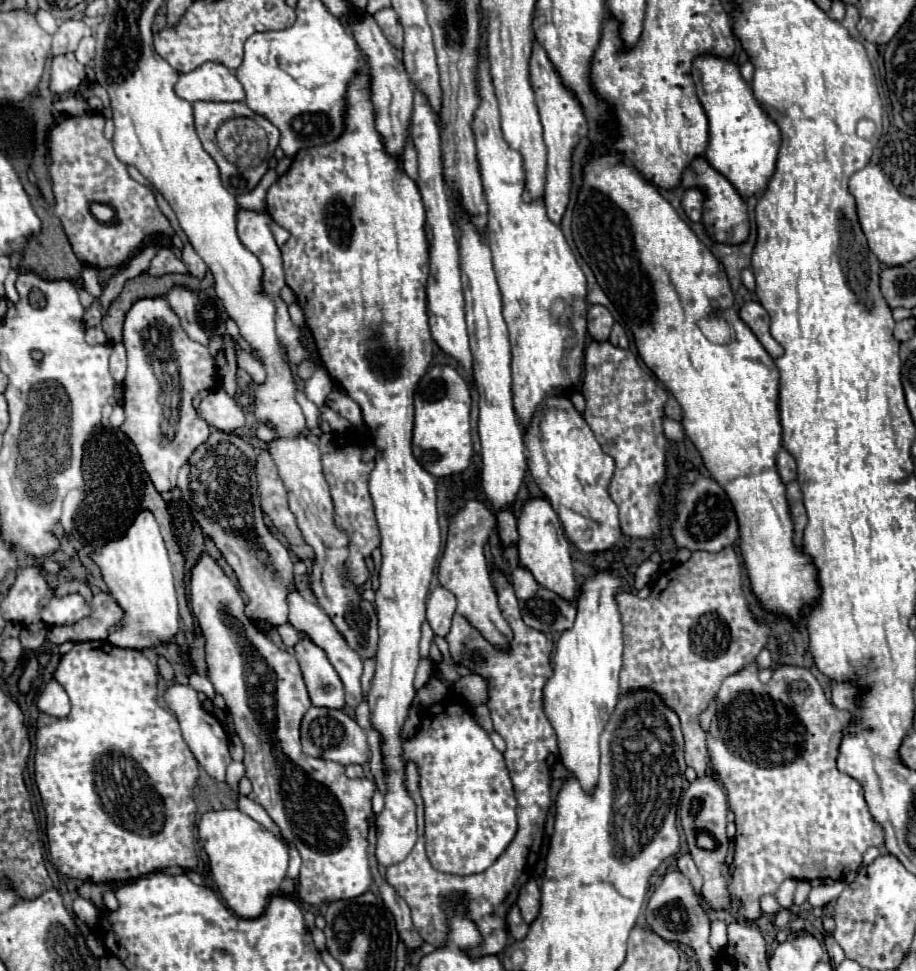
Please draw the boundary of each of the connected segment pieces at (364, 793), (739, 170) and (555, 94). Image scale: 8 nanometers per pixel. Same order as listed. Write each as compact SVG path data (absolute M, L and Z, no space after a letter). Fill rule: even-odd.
M201 553L197 563L193 565L189 587L191 609L205 637L207 677L213 683L215 693L219 693L225 699L227 709L233 715L235 731L245 747L245 777L253 785L249 799L259 803L267 811L267 815L277 821L283 837L297 847L303 859L297 883L301 901L309 905L323 905L363 895L373 881L367 857L367 835L371 823L371 799L377 791L375 783L365 777L349 779L341 763L309 757L301 751L299 723L305 711L311 707L311 699L307 695L299 663L293 655L279 649L269 637L265 637L245 615L245 603L237 587L231 583L231 579L223 573L223 569L209 553Z
M713 53L695 59L703 59L693 60L691 75L697 85L697 97L709 119L709 145L705 157L713 169L731 181L741 197L747 199L749 195L759 195L775 171L781 131L755 99L753 89L741 77L737 63Z
M535 41L533 55L531 55L531 67L529 67L531 85L535 91L535 101L539 107L539 117L543 123L543 139L547 147L547 185L545 185L545 209L551 221L555 225L561 225L561 219L565 215L569 195L571 195L571 167L573 167L573 151L579 143L579 139L585 139L589 135L589 121L585 117L585 111L575 97L573 91L569 91L559 77L557 69L553 67L551 59L547 57L545 49Z

